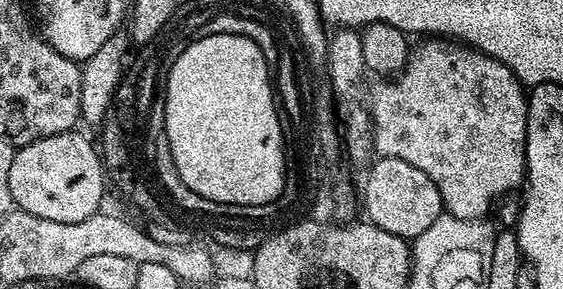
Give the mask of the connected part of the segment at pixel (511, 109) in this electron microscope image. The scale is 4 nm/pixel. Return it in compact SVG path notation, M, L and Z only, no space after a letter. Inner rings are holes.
M428 37L417 42L414 50L409 54L406 65L400 70L399 75L391 81L380 81L372 91L372 105L370 103L370 114L372 122L372 146L375 154L380 157L398 157L414 165L438 185L438 193L444 202L444 211L454 217L463 219L484 219L487 211L497 206L516 186L519 188L525 182L528 166L526 165L526 121L528 120L528 97L525 84L517 79L515 73L506 69L502 61L490 57L486 53L476 50L474 47L461 45L456 41L445 42L440 37Z

